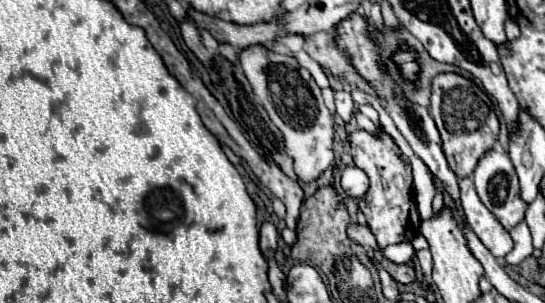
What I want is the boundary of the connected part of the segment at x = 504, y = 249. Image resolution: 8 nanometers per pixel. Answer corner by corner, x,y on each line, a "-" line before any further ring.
470,177
458,179
458,185
460,185
462,209
464,209
470,229
478,235
478,239
486,245
486,249
496,259
504,259
514,249
510,233
502,227
502,223
494,217
494,213
488,211
484,203
478,199

